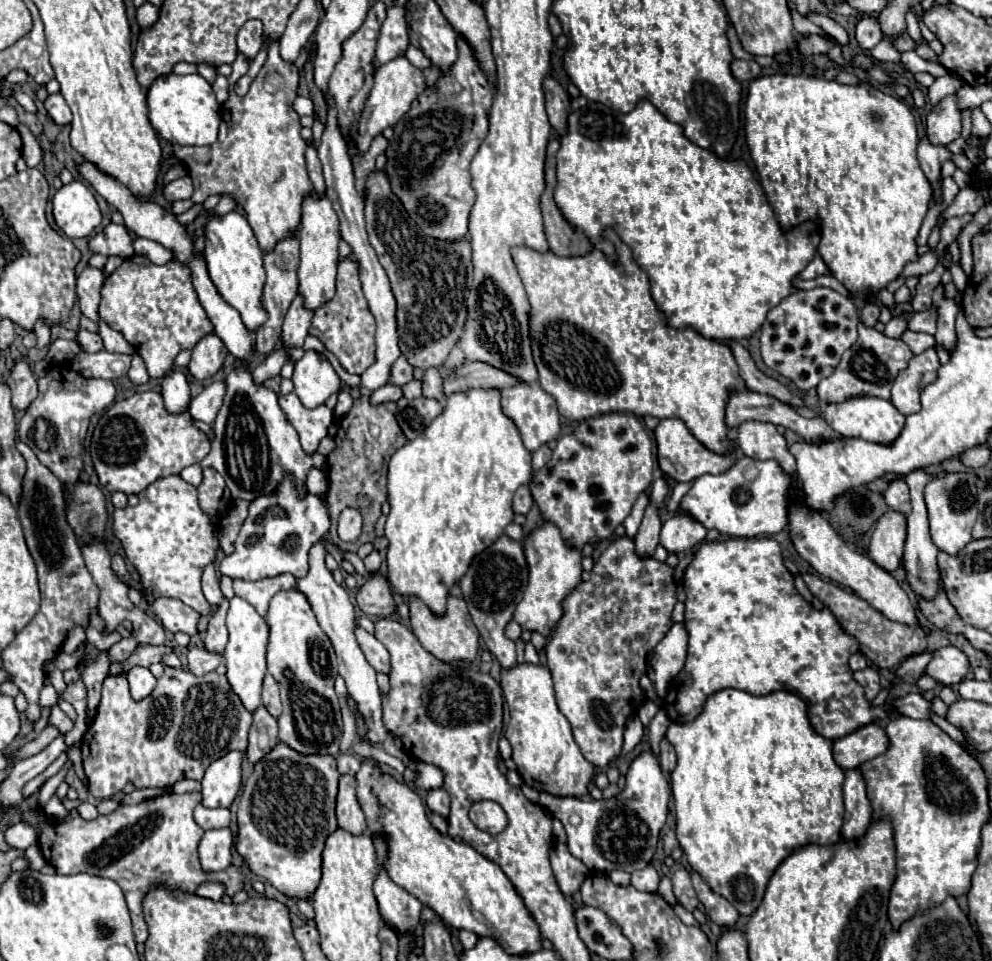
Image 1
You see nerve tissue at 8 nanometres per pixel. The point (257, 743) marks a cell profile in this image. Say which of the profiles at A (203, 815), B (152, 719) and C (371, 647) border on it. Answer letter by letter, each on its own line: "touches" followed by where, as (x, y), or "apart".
A: apart
B: touches (248, 733)
C: apart

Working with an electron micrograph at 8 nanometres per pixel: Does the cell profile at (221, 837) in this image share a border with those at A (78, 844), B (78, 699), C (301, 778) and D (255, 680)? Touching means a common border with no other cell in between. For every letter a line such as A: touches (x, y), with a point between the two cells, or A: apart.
A: touches (199, 859)
B: apart
C: touches (234, 839)
D: apart

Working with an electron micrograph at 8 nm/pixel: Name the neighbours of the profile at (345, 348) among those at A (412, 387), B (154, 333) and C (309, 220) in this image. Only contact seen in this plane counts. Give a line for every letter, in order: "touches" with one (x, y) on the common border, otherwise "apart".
A: apart
B: apart
C: touches (335, 288)

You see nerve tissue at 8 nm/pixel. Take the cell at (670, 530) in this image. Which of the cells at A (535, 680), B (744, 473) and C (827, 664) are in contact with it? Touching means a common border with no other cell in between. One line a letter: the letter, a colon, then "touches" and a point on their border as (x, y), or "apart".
A: apart
B: touches (694, 519)
C: touches (698, 544)

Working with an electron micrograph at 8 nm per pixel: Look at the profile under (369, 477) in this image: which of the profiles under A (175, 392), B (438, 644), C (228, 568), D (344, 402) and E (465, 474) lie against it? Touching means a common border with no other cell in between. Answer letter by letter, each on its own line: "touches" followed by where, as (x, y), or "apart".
A: apart
B: apart
C: touches (328, 514)
D: touches (348, 411)
E: touches (386, 477)

